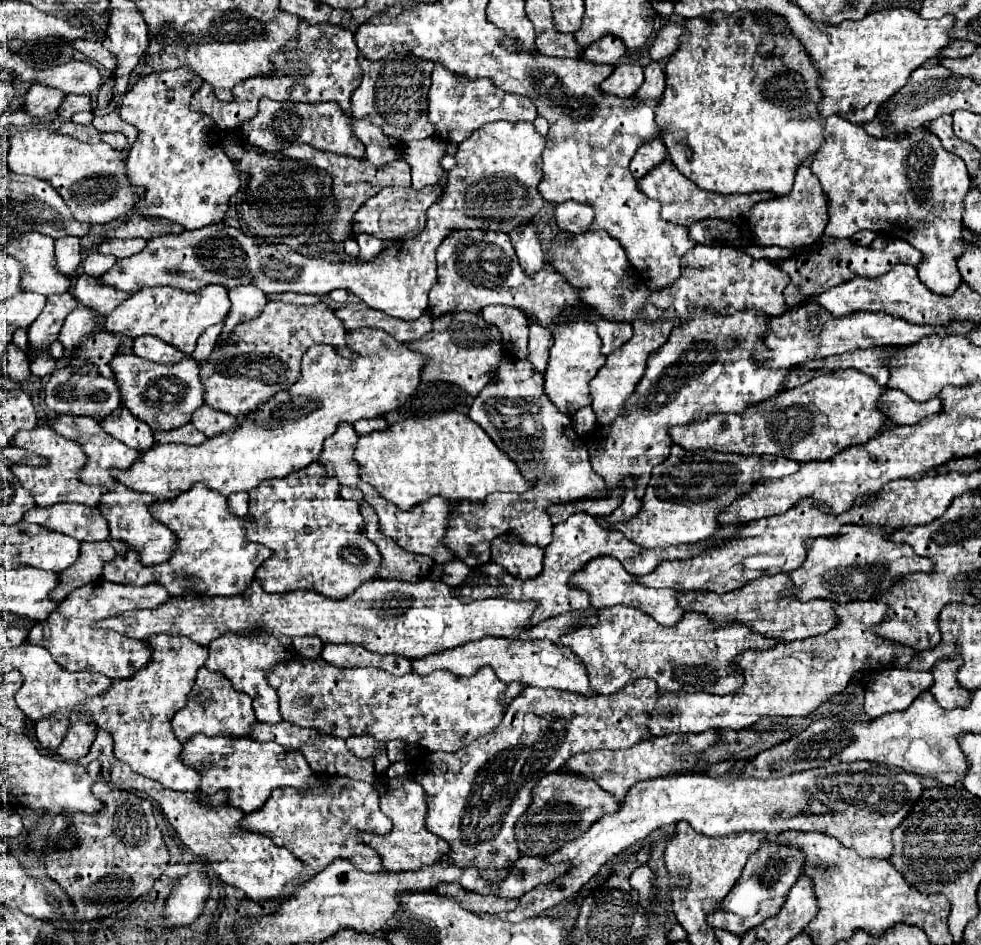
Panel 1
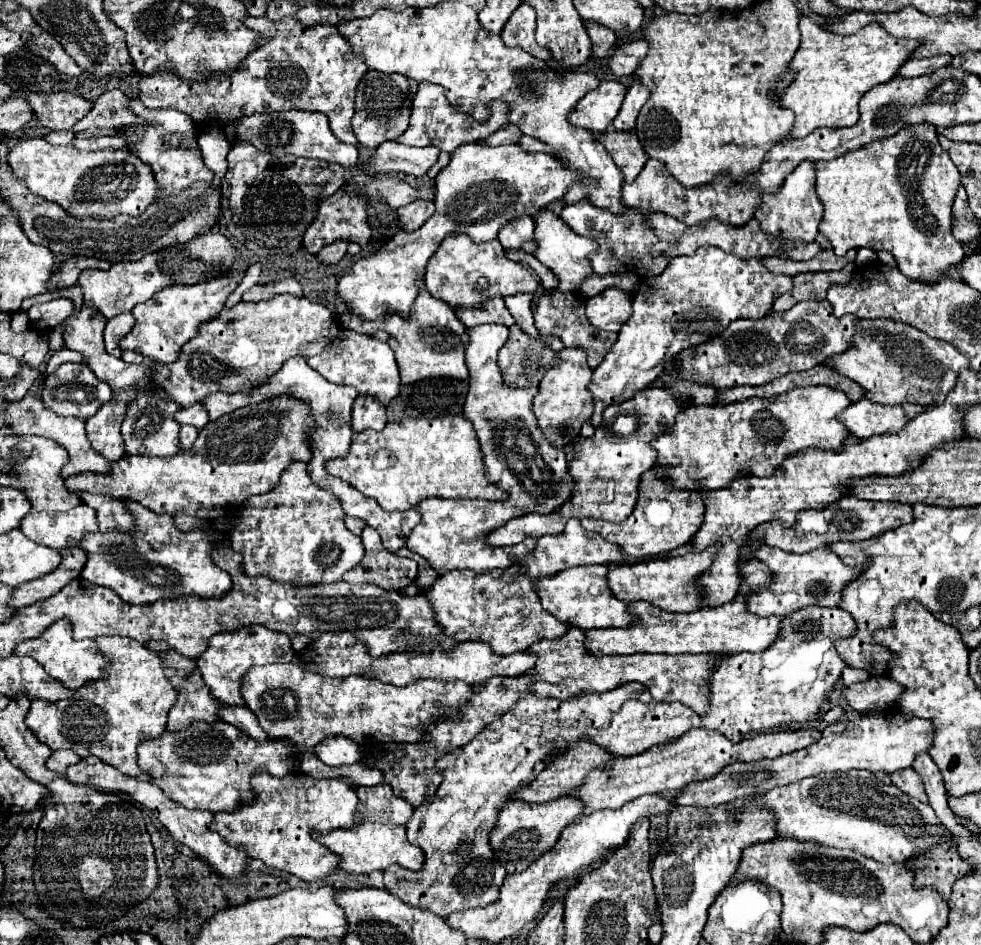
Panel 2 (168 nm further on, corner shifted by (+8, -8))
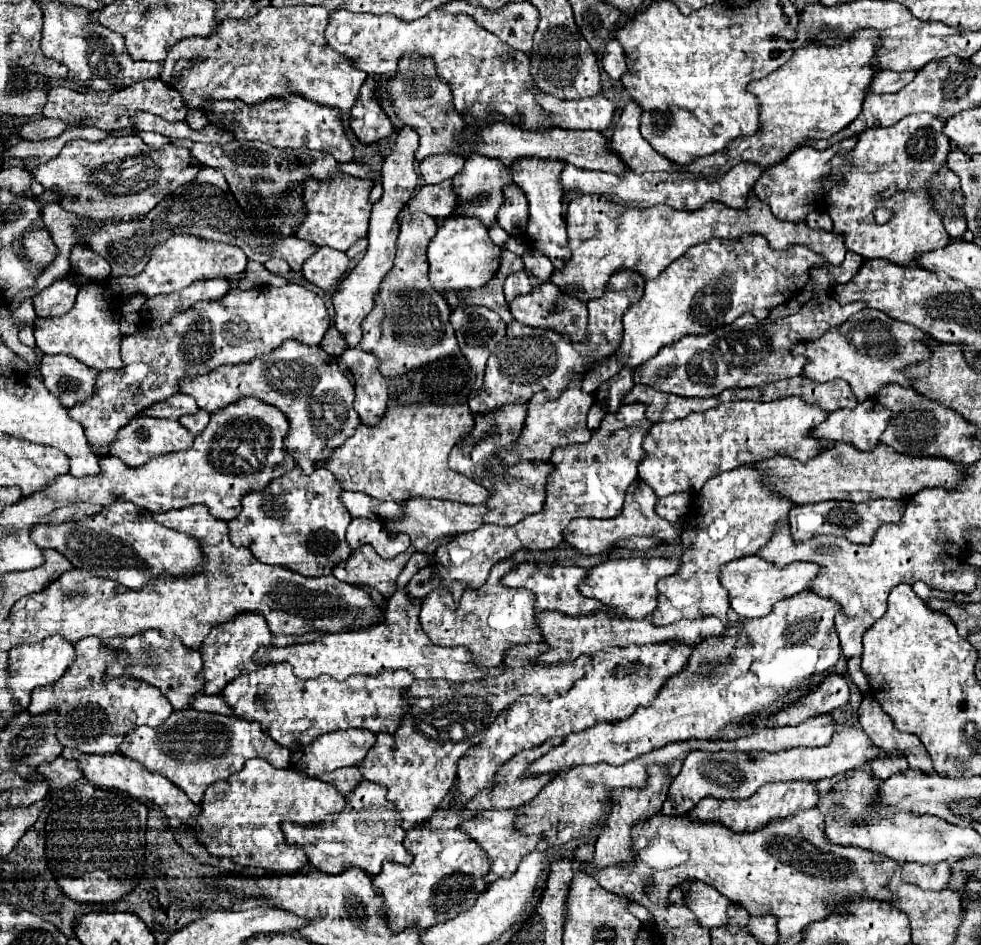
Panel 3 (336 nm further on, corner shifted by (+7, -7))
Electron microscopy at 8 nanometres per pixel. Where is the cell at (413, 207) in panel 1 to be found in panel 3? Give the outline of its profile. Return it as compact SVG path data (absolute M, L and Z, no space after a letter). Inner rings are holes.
M320 247L302 267L302 275L318 285L320 289L328 289L332 287L342 273L348 269L348 257L344 257L344 253L330 249L330 247Z

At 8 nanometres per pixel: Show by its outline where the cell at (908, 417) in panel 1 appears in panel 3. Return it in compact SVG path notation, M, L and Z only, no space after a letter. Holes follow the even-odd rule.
M868 399L858 403L854 409L838 409L820 423L812 435L816 439L846 441L856 445L860 451L870 451L880 443L882 431L890 423L890 411L882 403Z

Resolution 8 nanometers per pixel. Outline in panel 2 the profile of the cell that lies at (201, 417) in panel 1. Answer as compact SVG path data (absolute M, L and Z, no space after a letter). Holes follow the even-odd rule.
M193 404L189 408L181 408L175 412L173 416L179 424L191 424L195 428L205 428L205 424L209 422L209 416L205 412L203 404Z

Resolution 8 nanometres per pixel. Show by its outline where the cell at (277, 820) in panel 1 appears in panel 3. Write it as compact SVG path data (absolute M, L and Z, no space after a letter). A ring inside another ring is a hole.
M254 757L244 763L242 771L206 789L202 801L202 813L194 819L194 827L198 831L196 833L198 841L204 843L210 855L214 857L228 857L240 867L250 867L266 873L296 873L304 865L308 865L308 859L302 847L286 843L286 837L282 835L282 827L280 827L282 821L290 819L298 825L314 825L328 815L338 815L342 807L346 807L346 795L342 795L330 783L324 783L320 779L306 779L304 775L298 775L298 771L274 769L270 763L266 763L266 759Z

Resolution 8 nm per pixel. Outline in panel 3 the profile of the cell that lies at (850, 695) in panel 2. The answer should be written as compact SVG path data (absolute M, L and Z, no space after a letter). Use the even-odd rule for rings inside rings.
M830 675L824 683L820 683L814 691L802 697L792 707L772 715L770 719L758 721L758 725L772 727L772 725L798 725L810 717L830 713L838 707L844 707L850 701L850 687L842 675Z

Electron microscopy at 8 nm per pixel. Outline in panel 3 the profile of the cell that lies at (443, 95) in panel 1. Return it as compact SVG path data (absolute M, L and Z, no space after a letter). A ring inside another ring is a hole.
M402 127L396 135L396 143L392 147L392 153L384 159L382 165L382 185L384 185L384 195L378 203L372 207L372 217L370 217L370 229L368 229L368 249L360 263L350 271L350 275L338 285L338 289L332 295L334 311L336 311L336 329L344 335L348 347L358 347L362 339L360 323L362 319L372 311L374 307L374 297L378 293L378 287L386 273L392 269L394 255L396 255L396 239L398 239L398 213L406 205L406 201L412 197L416 185L418 185L418 175L414 169L414 153L420 147L420 135L412 127Z

